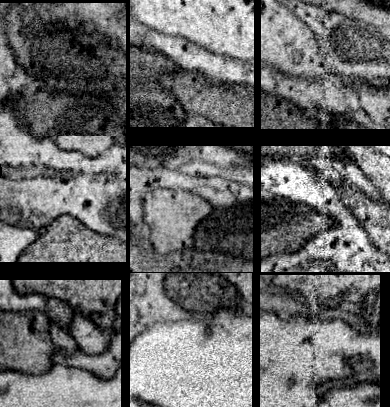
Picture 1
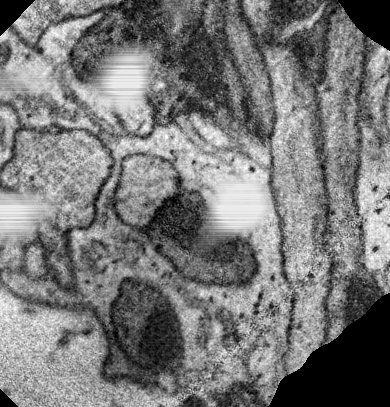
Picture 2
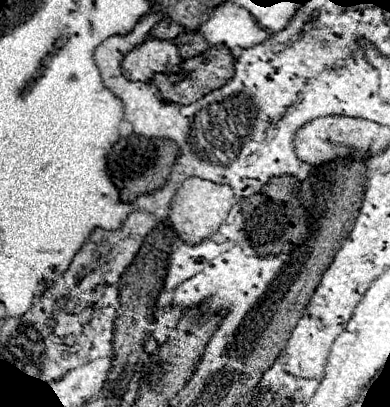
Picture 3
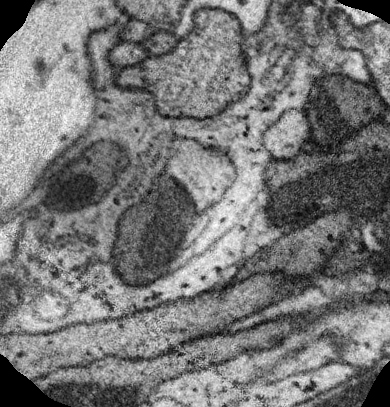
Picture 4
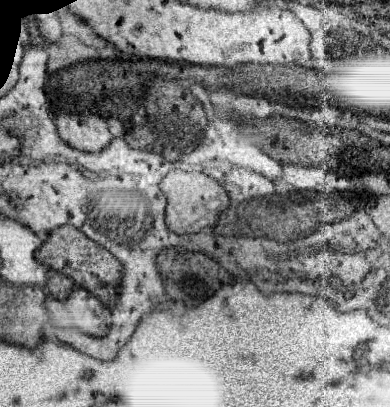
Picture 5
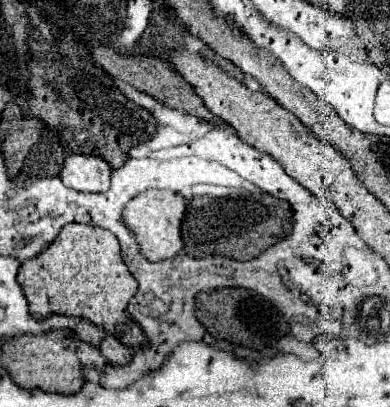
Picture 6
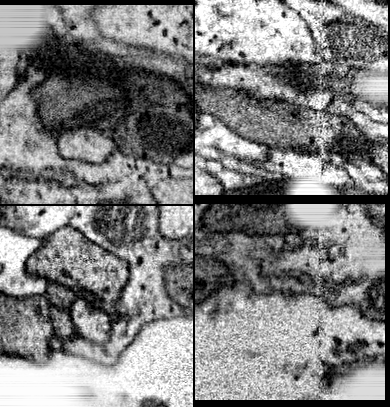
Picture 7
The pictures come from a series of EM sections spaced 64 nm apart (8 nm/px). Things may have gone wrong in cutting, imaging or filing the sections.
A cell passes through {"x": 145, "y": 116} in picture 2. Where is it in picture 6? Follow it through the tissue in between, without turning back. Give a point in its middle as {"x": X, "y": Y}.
{"x": 81, "y": 173}

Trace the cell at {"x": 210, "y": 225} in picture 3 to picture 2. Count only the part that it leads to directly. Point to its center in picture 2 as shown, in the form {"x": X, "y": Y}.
{"x": 147, "y": 183}

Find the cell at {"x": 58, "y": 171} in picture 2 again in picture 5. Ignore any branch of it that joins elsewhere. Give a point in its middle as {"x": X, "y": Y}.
{"x": 67, "y": 251}

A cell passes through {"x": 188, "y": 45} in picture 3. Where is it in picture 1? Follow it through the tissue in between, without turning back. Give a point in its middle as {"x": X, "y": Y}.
{"x": 60, "y": 313}

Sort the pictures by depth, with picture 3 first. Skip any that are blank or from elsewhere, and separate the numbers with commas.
3, 5, 7, 1, 4, 6, 2

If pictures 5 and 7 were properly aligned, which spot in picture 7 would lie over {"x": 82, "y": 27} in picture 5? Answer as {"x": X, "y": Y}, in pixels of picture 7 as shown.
{"x": 80, "y": 32}

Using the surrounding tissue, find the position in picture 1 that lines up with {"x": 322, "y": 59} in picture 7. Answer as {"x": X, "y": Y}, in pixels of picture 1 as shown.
{"x": 326, "y": 61}

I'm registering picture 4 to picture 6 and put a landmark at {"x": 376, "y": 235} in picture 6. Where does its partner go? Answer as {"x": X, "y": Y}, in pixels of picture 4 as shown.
{"x": 69, "y": 337}

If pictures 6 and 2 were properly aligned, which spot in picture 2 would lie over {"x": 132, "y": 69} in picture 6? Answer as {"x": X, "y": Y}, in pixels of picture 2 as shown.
{"x": 245, "y": 64}

